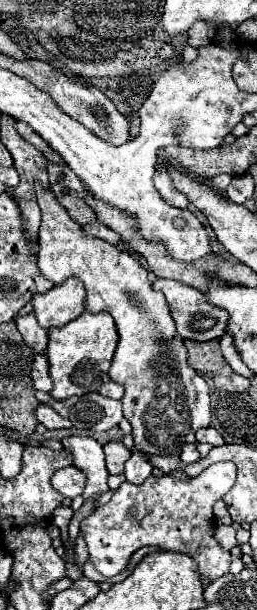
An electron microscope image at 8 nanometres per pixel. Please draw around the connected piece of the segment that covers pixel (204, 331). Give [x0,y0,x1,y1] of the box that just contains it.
[153,279,229,341]

